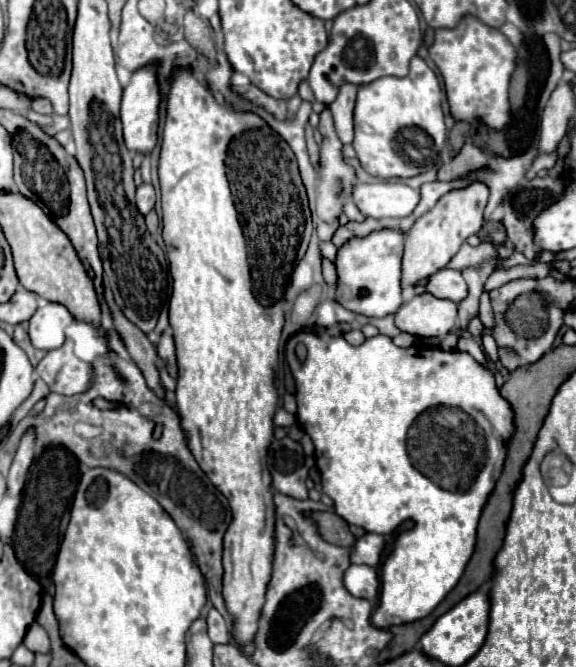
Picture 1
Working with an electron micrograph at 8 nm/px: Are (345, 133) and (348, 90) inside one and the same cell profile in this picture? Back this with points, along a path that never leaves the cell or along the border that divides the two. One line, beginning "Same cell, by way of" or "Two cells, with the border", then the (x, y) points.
Same cell, by way of (343, 101)

